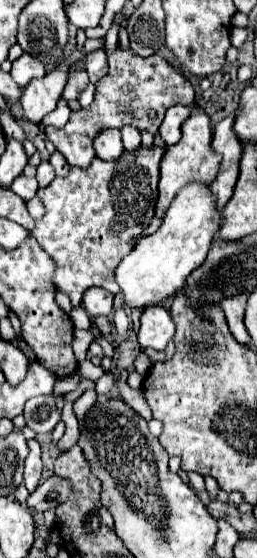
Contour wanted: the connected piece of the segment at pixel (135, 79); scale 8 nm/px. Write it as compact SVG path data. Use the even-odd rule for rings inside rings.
M120 47L114 53L108 53L108 75L104 75L96 83L96 95L88 109L74 111L70 121L62 127L46 127L46 139L56 145L56 149L66 157L72 167L88 167L96 157L92 141L96 133L108 127L122 129L124 125L132 125L138 131L158 133L158 127L164 119L164 113L172 105L194 105L194 89L192 85L176 73L166 59L160 55L140 57L132 49L122 51ZM150 109L156 111L156 117L150 117Z

